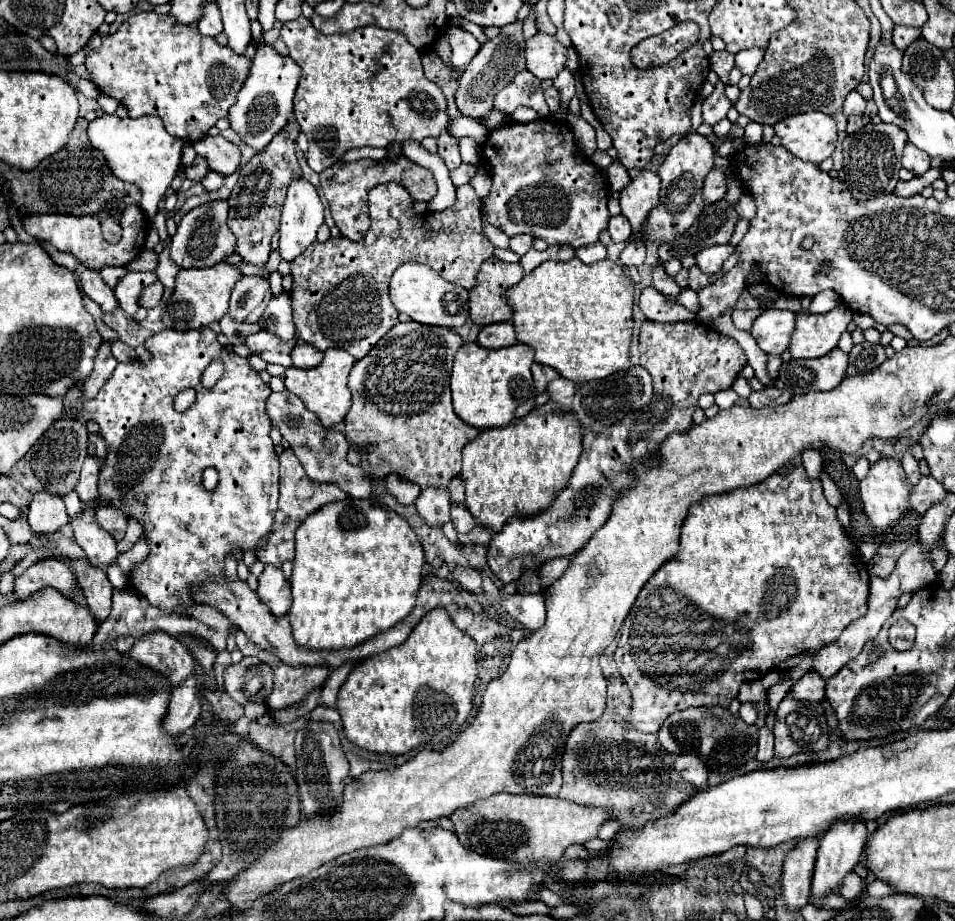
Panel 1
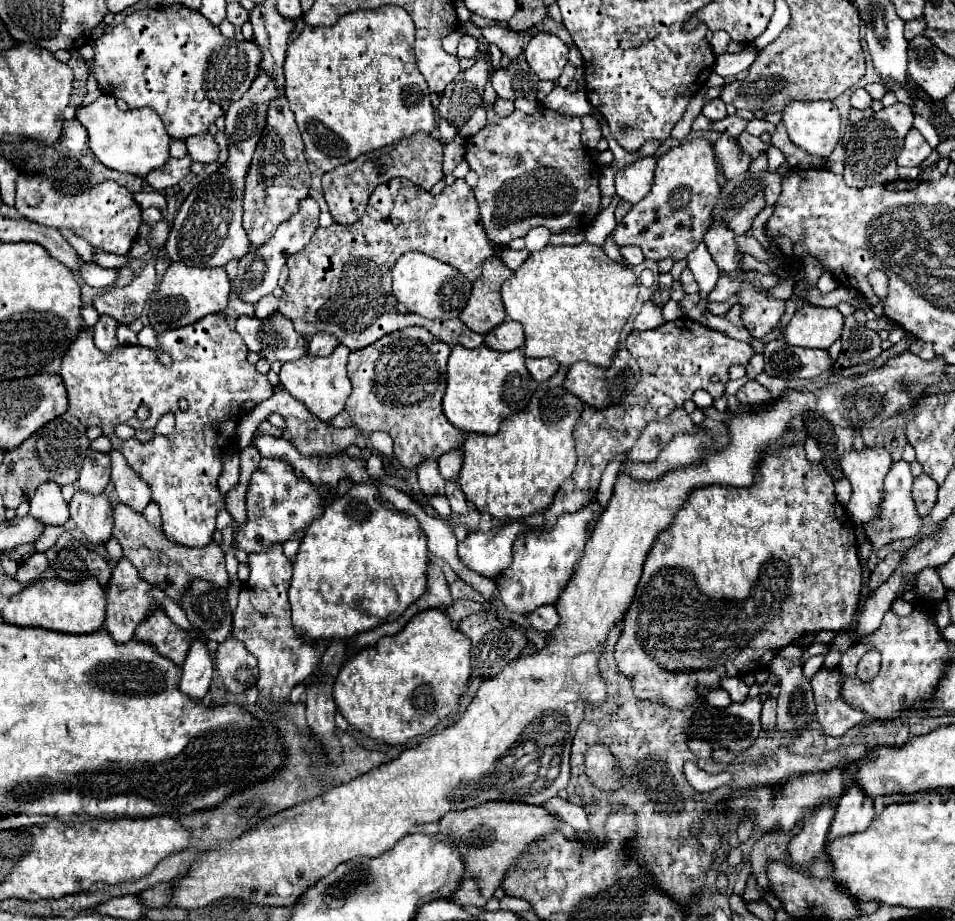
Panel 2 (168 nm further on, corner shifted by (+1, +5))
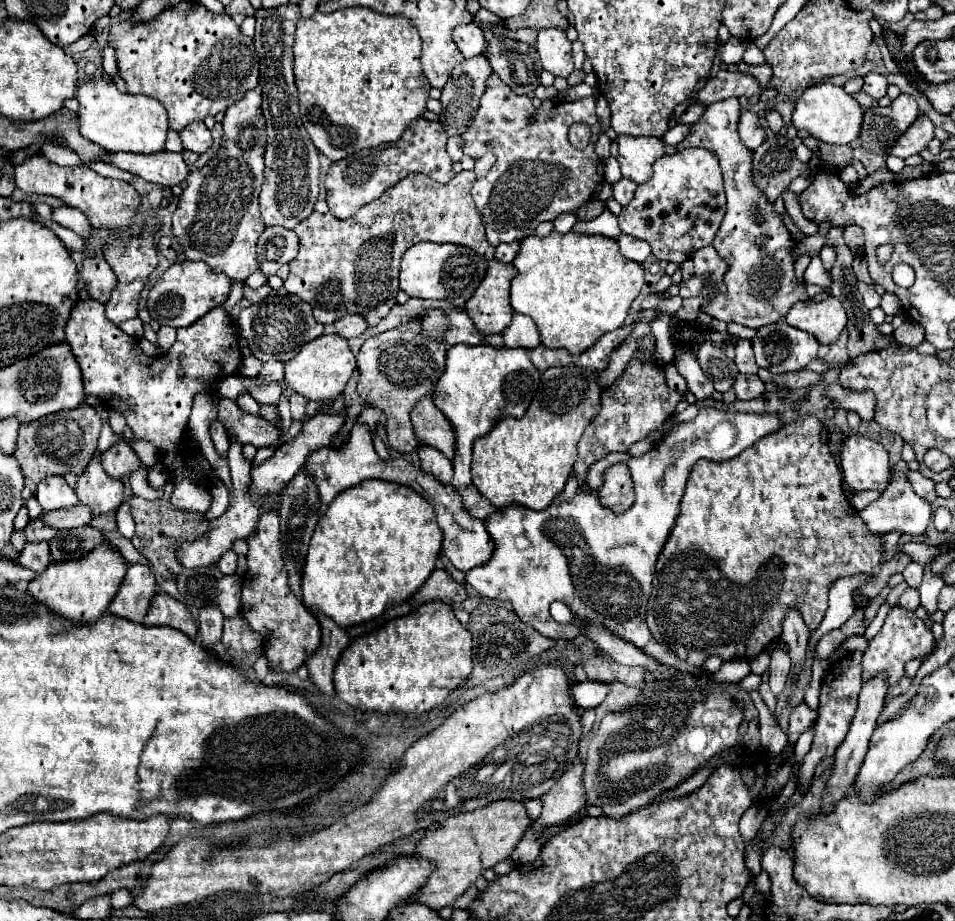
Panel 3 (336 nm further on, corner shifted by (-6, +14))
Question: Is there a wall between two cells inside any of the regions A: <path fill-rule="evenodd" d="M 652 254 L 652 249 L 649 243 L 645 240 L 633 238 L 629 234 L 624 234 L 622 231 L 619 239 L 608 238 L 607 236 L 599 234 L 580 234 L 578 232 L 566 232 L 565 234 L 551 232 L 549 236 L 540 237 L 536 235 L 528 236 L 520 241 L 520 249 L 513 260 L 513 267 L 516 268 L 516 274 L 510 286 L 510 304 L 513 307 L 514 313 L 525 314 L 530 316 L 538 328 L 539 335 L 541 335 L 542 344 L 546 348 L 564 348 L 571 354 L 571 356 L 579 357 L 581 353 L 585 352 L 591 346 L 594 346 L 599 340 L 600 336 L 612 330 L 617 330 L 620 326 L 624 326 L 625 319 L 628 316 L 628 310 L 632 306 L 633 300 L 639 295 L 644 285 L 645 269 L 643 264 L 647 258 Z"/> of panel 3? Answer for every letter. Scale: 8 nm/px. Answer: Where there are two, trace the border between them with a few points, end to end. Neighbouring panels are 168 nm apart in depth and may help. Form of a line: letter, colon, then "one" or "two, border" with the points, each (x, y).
A: two, border (617, 239), (619, 251), (629, 259), (642, 264)

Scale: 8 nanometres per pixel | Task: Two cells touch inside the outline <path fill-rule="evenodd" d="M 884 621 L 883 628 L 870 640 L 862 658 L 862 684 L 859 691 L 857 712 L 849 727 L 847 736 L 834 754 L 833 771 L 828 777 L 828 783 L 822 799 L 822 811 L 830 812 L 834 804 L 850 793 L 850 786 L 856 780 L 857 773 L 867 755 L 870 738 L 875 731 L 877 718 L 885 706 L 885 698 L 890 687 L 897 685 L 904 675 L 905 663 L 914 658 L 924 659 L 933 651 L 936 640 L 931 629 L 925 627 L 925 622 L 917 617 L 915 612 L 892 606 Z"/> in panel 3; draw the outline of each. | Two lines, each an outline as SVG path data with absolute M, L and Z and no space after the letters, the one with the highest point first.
M895 605L890 608L886 618L881 631L870 640L868 648L863 652L862 677L866 681L874 675L886 674L890 687L893 687L904 675L905 663L914 658L924 659L929 656L936 640L931 629L925 627L925 622L920 620L914 611Z
M878 674L864 681L859 691L857 712L849 727L847 736L834 754L833 771L828 777L828 783L822 799L822 811L830 812L834 804L850 793L850 786L856 780L857 773L867 755L870 738L875 731L877 718L885 706L885 698L890 688L886 674Z

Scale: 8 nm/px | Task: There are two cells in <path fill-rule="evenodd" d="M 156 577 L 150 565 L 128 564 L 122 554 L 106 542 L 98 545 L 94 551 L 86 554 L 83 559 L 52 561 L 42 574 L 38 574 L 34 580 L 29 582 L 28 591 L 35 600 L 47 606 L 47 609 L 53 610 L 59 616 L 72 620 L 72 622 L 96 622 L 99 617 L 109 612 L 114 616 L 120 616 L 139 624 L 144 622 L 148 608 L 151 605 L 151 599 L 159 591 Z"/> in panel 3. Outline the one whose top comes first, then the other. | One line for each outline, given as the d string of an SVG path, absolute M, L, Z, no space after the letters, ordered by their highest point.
M106 542L98 545L83 559L52 561L42 574L29 582L28 591L35 600L59 616L76 623L92 623L108 612L109 603L119 591L127 568L128 562L122 554Z
M128 564L127 573L109 603L108 612L137 624L144 622L151 599L159 591L156 575L150 565Z

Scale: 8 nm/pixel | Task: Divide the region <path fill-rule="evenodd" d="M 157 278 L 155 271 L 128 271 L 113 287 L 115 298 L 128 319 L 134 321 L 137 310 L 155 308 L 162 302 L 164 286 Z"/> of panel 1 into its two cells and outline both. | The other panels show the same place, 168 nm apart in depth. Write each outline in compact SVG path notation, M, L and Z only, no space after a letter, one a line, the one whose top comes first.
M128 271L124 278L119 279L113 287L115 298L126 313L126 317L134 321L134 315L139 307L139 298L143 288L158 281L156 272L131 272Z
M155 281L154 284L143 288L139 298L139 307L150 309L158 306L162 302L163 291L164 286L160 281Z

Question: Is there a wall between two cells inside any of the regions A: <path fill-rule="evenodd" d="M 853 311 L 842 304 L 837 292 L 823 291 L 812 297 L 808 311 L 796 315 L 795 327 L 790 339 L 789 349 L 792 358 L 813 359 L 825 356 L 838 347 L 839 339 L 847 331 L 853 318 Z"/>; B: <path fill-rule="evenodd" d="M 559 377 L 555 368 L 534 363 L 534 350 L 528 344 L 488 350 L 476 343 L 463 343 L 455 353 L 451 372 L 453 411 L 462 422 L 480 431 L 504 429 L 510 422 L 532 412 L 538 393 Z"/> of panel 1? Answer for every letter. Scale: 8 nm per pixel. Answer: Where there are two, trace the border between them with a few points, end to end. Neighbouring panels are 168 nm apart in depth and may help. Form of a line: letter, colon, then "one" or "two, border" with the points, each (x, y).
A: two, border (841, 304), (825, 312), (807, 312)
B: two, border (533, 362), (530, 365), (530, 372), (534, 388), (538, 392)

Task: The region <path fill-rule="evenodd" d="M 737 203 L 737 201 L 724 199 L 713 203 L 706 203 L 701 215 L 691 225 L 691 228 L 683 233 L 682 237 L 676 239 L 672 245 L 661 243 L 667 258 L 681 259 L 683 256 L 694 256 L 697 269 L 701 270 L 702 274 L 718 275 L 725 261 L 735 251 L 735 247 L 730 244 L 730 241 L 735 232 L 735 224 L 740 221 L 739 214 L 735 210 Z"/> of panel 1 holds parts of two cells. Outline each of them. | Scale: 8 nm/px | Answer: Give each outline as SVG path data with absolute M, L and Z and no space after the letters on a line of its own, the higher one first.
M724 199L706 203L701 215L682 237L672 245L661 243L667 258L681 259L683 256L694 256L697 251L709 246L729 244L735 232L735 224L740 221L735 210L737 203Z
M730 243L709 246L708 248L697 251L697 254L694 254L694 262L702 274L718 275L725 261L729 259L731 254L734 254L734 251L735 247Z

